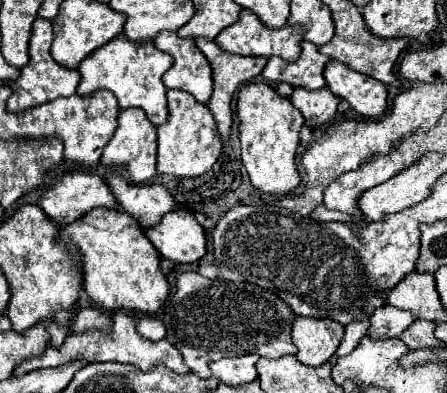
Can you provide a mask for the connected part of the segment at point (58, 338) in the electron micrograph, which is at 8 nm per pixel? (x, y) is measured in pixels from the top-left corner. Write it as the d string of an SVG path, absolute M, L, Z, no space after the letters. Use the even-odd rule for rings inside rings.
M51 323L51 347L59 347L65 339L65 335L69 335L69 329L61 323Z

